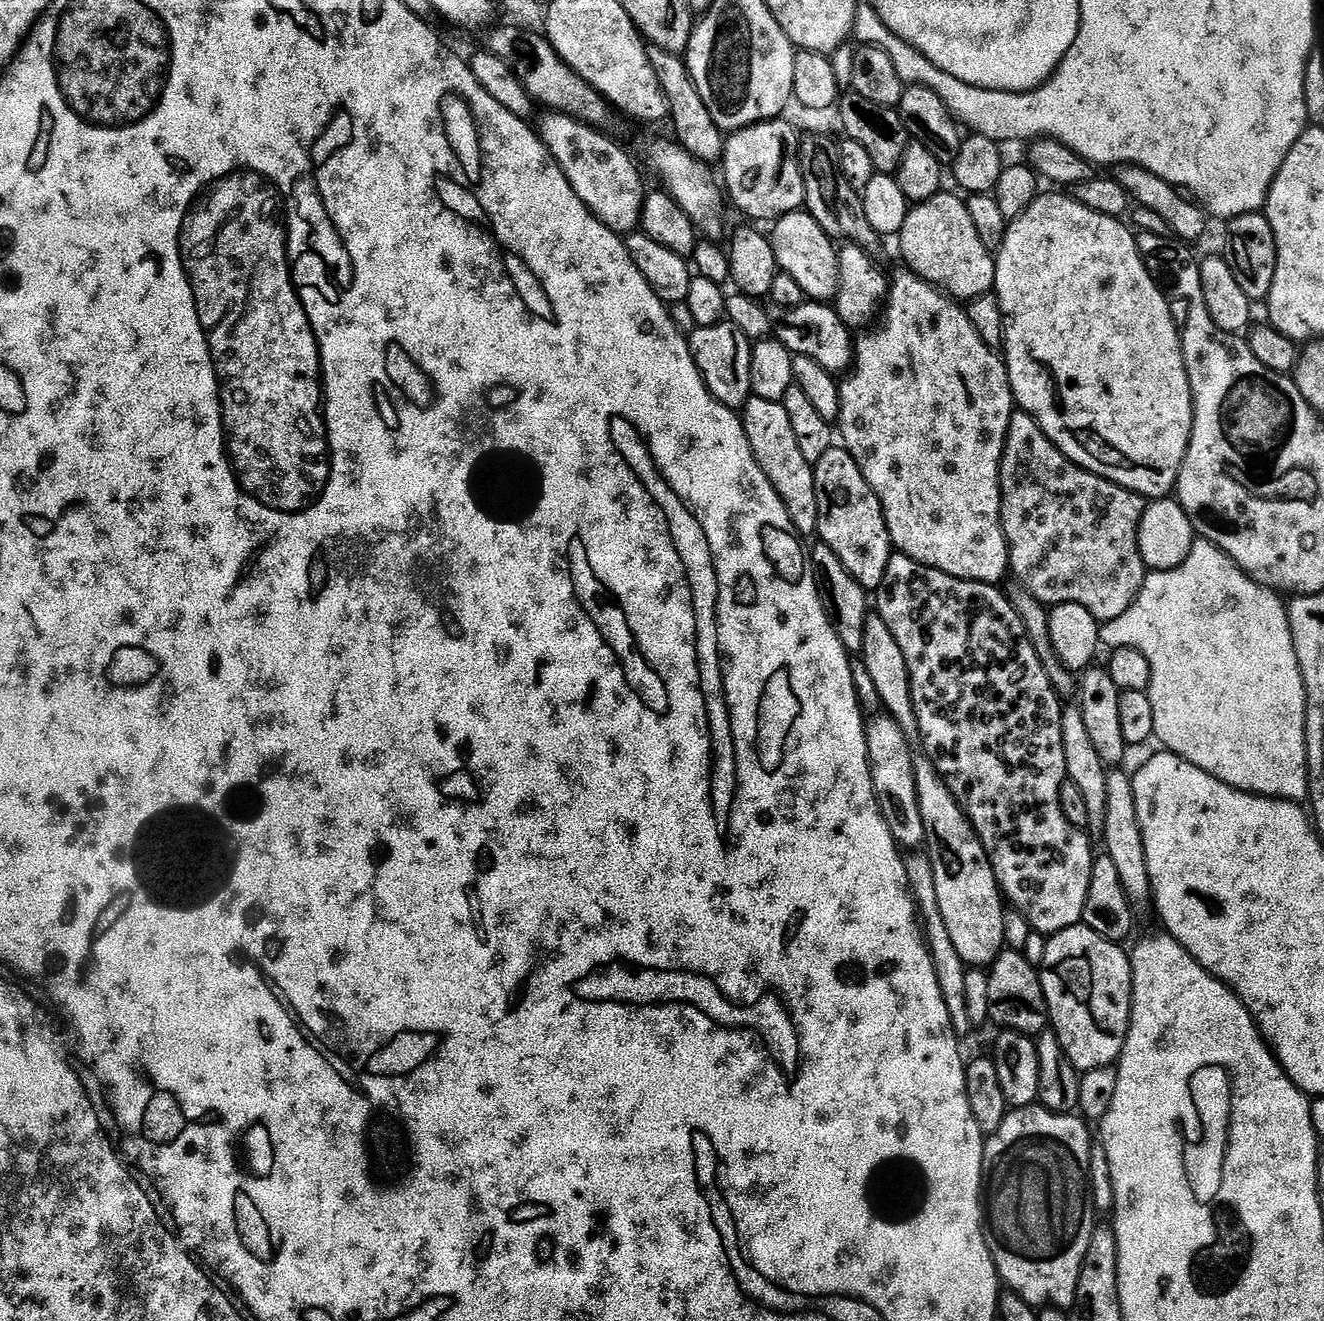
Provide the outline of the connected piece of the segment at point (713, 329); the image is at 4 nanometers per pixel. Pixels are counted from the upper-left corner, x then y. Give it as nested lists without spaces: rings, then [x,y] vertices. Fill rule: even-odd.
[[[721,322],[705,328],[693,327],[688,336],[688,345],[694,362],[718,402],[733,410],[743,409],[745,402],[753,395],[751,386],[751,354],[753,341],[738,330],[738,326]]]

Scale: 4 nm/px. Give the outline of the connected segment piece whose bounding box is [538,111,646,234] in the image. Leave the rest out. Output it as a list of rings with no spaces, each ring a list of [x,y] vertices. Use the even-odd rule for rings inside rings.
[[[549,111],[540,120],[538,135],[566,174],[574,194],[602,223],[617,234],[631,234],[640,228],[640,214],[644,209],[646,187],[640,177],[637,161],[627,156],[608,136],[603,136],[591,123],[575,120],[562,112]]]

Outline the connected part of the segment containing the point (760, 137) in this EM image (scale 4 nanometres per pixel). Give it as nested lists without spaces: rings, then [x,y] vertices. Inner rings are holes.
[[[777,118],[774,120],[764,120],[760,124],[751,124],[749,128],[742,128],[739,132],[733,132],[724,141],[724,155],[722,157],[722,165],[724,164],[724,180],[722,176],[722,184],[726,189],[726,196],[729,201],[732,200],[749,216],[749,221],[760,222],[756,220],[768,220],[767,222],[775,222],[780,217],[790,214],[791,212],[799,212],[805,207],[804,202],[804,179],[802,178],[802,170],[800,169],[800,145],[801,137],[796,137],[796,132],[787,124],[787,119]]]

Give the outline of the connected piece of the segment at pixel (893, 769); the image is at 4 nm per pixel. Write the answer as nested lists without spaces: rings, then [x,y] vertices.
[[[881,714],[867,721],[864,729],[866,734],[866,746],[868,747],[868,765],[872,771],[874,782],[874,794],[880,807],[882,818],[886,826],[890,826],[890,834],[895,838],[897,845],[904,850],[920,850],[925,847],[924,827],[922,826],[922,810],[918,802],[918,790],[914,778],[914,766],[912,765],[913,751],[908,746],[906,734],[894,722],[892,716]]]

